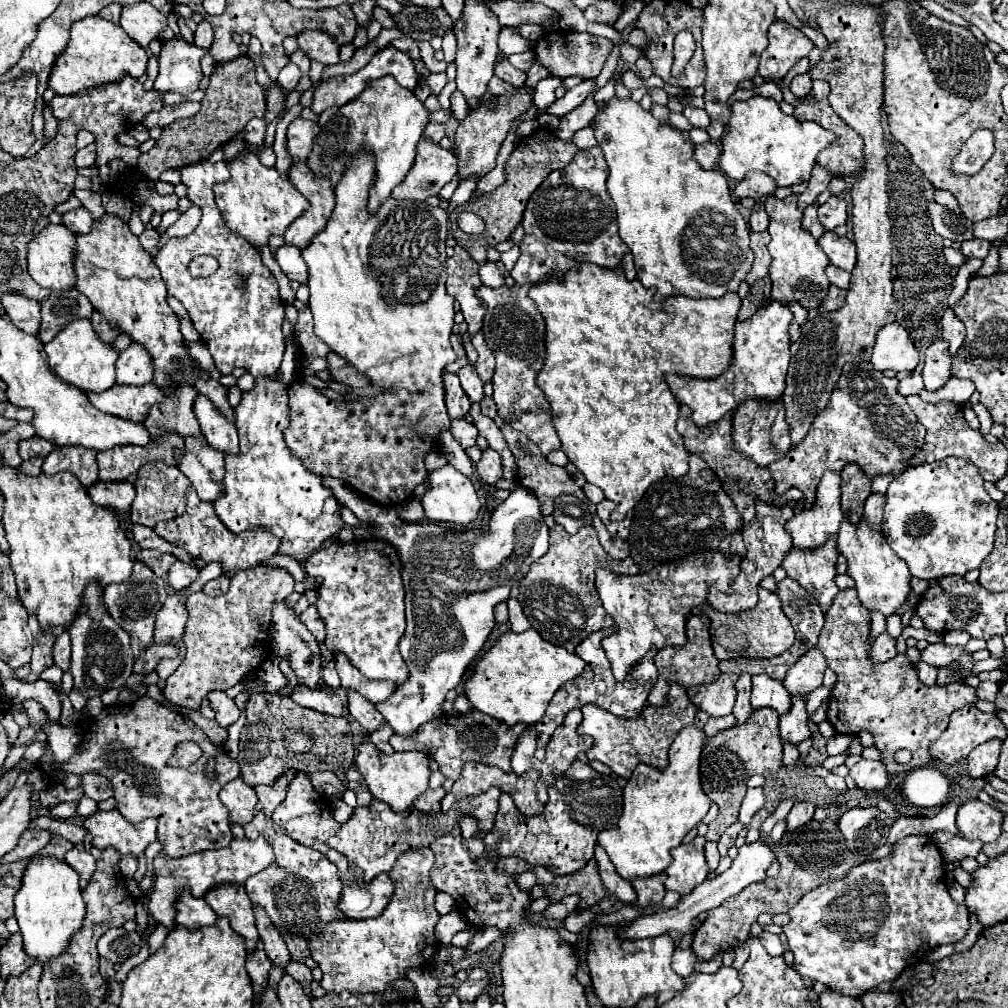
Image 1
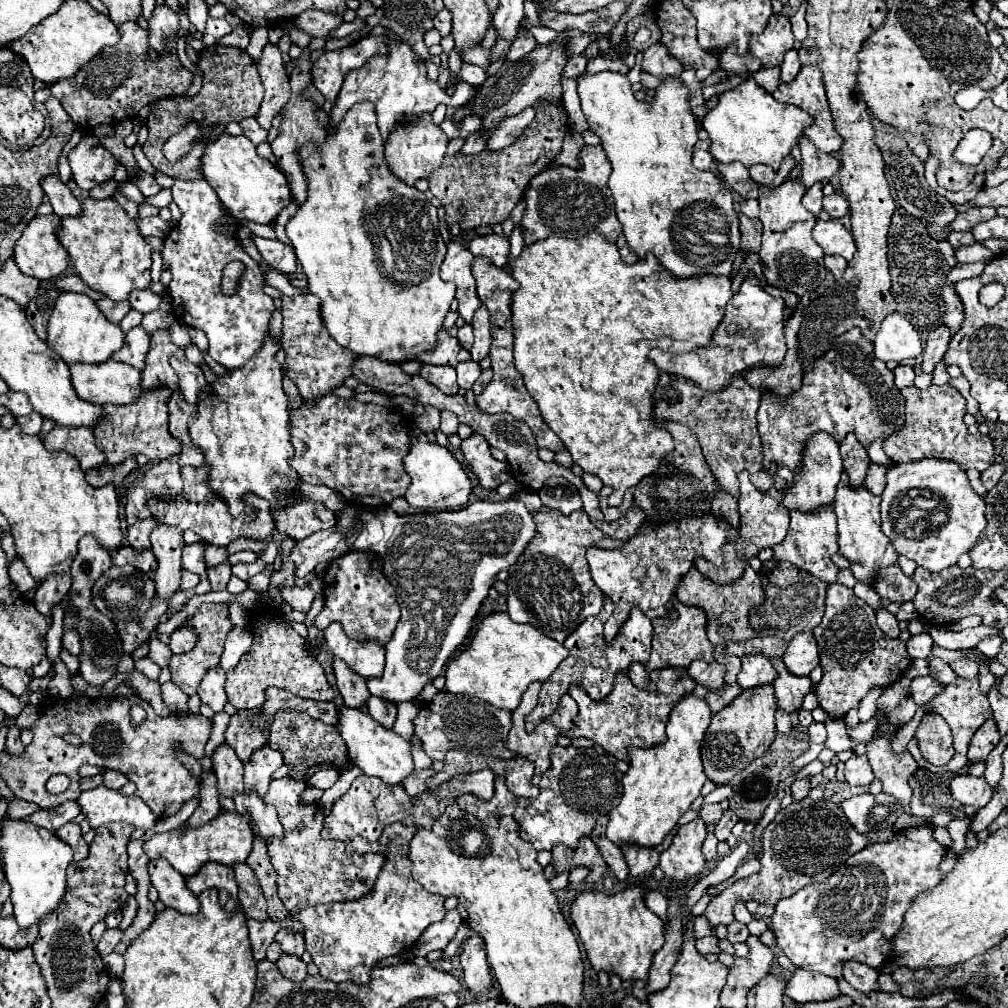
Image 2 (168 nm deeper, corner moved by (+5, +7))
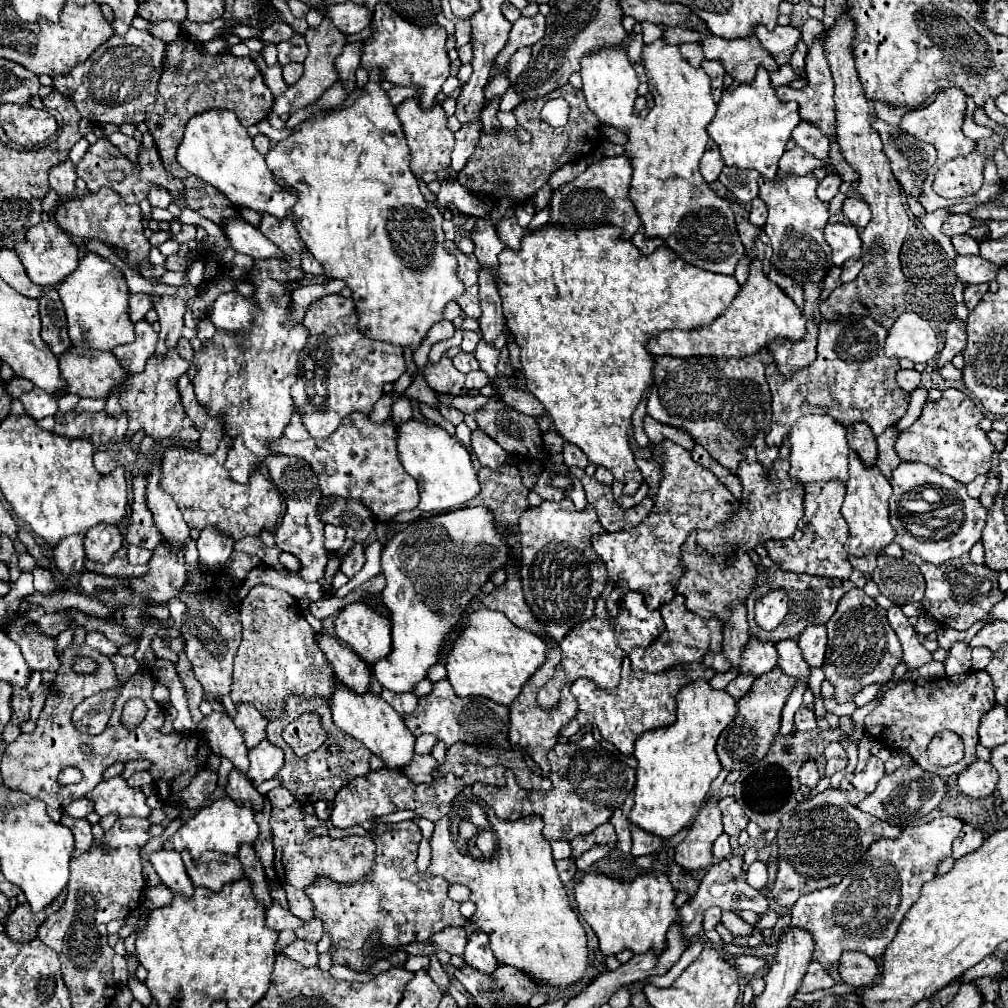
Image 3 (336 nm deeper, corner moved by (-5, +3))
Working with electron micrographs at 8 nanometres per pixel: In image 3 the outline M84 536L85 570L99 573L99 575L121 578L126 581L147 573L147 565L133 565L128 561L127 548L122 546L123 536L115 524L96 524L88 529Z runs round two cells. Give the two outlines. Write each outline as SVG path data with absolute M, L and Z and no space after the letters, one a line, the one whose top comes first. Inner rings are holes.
M96 524L84 534L85 558L108 564L122 547L123 536L115 524Z
M122 546L116 551L116 556L112 557L108 564L100 564L96 561L85 558L84 568L88 571L99 573L99 575L111 576L130 580L139 575L147 573L147 565L133 565L128 561L127 548Z

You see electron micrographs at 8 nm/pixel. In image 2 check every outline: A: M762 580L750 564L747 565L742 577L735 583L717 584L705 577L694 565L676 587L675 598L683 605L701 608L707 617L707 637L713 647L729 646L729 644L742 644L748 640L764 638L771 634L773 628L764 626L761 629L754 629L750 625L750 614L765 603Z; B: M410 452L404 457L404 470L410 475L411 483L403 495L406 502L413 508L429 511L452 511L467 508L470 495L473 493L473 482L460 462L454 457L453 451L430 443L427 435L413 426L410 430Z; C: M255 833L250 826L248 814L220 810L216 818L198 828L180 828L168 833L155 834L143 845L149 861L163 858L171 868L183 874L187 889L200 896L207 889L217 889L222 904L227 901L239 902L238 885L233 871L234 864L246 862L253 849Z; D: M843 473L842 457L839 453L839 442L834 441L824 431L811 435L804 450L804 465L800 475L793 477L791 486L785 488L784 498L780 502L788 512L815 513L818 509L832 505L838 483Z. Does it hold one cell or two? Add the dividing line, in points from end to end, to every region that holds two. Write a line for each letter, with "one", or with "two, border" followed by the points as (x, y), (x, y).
A: one
B: one
C: two, border (232, 868), (226, 864), (209, 861), (193, 875), (185, 877)
D: one

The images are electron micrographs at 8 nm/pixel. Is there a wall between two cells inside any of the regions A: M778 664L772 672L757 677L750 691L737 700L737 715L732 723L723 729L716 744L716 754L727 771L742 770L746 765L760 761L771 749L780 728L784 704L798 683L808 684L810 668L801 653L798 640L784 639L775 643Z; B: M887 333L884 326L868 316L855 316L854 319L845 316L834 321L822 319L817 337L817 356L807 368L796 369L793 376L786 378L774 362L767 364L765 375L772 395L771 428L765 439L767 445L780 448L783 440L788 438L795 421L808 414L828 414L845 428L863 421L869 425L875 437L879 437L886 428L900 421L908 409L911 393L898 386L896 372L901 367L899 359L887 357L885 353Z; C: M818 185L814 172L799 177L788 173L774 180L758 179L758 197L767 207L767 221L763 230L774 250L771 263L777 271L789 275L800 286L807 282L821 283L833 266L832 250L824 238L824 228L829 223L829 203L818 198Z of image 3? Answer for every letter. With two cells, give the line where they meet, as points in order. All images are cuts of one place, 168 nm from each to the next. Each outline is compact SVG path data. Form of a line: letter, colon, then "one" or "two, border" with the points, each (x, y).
A: two, border (776, 666), (787, 674), (798, 682)
B: one
C: one

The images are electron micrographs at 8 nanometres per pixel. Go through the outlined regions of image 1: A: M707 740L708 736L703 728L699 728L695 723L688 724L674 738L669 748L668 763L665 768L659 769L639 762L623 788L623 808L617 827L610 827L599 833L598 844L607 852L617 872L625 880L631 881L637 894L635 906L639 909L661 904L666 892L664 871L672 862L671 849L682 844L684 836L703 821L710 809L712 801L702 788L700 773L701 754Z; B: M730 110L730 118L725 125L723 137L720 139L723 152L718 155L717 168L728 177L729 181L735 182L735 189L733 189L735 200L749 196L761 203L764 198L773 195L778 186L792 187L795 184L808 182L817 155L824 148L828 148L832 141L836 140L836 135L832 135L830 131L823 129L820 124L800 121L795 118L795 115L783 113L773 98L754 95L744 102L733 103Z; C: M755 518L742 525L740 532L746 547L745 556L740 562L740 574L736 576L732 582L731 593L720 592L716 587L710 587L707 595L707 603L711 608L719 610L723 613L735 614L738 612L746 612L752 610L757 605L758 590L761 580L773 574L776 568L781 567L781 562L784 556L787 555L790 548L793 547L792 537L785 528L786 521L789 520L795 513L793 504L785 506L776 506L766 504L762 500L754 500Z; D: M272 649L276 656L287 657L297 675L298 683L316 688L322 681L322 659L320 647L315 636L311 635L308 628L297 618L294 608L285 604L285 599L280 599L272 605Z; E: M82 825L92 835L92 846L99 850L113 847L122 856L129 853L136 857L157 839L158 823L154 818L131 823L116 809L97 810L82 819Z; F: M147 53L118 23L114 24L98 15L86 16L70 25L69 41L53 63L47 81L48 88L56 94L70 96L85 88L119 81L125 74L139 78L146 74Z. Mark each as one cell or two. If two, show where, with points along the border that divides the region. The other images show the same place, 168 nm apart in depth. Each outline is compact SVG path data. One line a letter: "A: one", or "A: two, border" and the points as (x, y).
A: two, border (663, 871), (652, 875), (636, 877), (631, 881)
B: two, border (735, 182), (750, 170), (760, 170), (766, 172), (777, 186)
C: one
D: one
E: one
F: one

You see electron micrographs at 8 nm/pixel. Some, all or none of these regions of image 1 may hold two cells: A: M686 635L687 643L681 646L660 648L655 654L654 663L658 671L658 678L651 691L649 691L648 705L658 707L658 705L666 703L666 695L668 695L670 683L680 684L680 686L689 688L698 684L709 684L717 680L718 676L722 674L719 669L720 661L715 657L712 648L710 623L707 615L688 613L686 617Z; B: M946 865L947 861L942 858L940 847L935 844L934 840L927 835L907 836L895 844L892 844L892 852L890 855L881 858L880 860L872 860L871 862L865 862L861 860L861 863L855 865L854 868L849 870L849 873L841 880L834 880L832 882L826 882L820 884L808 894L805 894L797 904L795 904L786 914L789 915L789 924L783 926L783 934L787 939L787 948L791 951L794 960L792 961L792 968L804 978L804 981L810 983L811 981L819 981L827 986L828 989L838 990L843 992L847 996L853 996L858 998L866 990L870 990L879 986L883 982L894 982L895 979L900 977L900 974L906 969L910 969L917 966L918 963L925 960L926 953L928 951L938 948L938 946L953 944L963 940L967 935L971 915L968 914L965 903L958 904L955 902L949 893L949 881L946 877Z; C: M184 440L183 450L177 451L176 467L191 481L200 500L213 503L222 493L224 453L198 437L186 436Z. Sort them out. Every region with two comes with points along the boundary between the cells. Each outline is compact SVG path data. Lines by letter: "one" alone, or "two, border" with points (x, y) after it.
A: one
B: one
C: one

